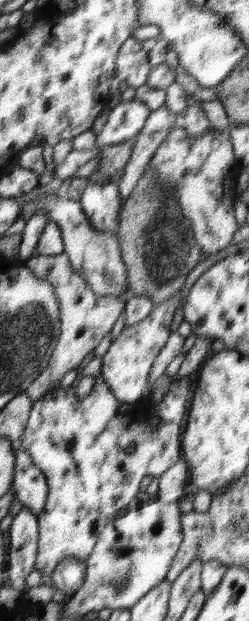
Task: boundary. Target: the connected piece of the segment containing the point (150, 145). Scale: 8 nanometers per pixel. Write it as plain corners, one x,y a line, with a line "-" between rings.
166,104
151,112
145,126
133,140
133,150
130,159
124,168
124,173
118,182
118,191
121,201
125,203
127,196
132,193
137,181
146,170
152,154
169,136
169,132
180,124
180,117
171,112

